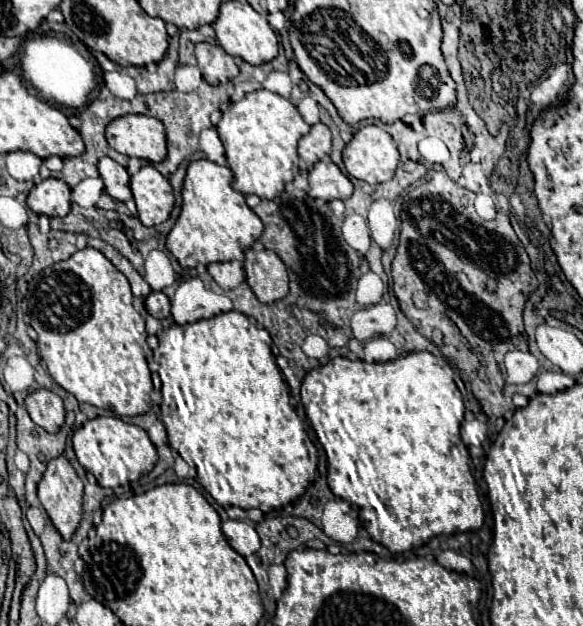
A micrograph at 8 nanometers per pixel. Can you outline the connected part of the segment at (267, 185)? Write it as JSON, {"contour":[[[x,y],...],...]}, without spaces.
{"contour":[[[259,88],[245,94],[243,100],[231,102],[219,124],[215,126],[225,146],[227,164],[233,172],[233,188],[241,194],[257,194],[259,198],[273,200],[283,192],[285,184],[299,174],[297,142],[309,132],[309,124],[301,118],[299,110],[285,98]]]}

